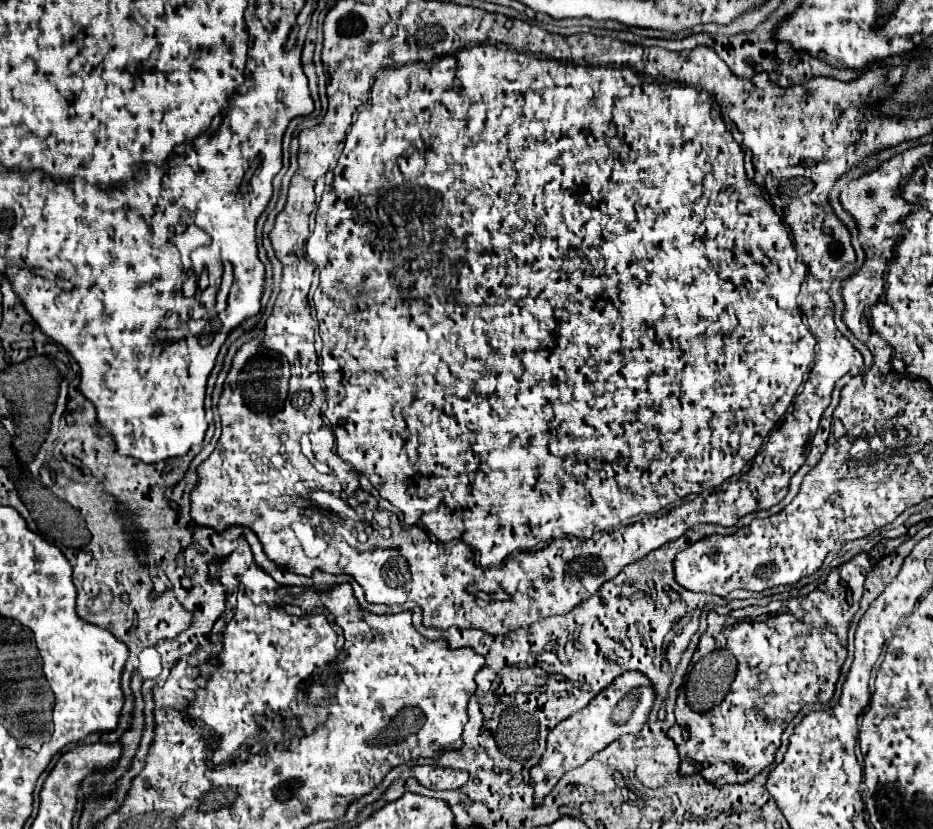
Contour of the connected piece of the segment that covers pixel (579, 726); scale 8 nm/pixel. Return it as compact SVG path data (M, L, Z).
M624 671L606 689L602 689L582 711L560 721L548 733L548 749L544 751L542 759L530 769L530 783L534 785L536 805L542 803L544 795L548 795L554 789L554 785L566 771L580 767L596 751L604 749L614 739L626 733L638 733L644 727L654 701L656 701L654 683L640 671Z

